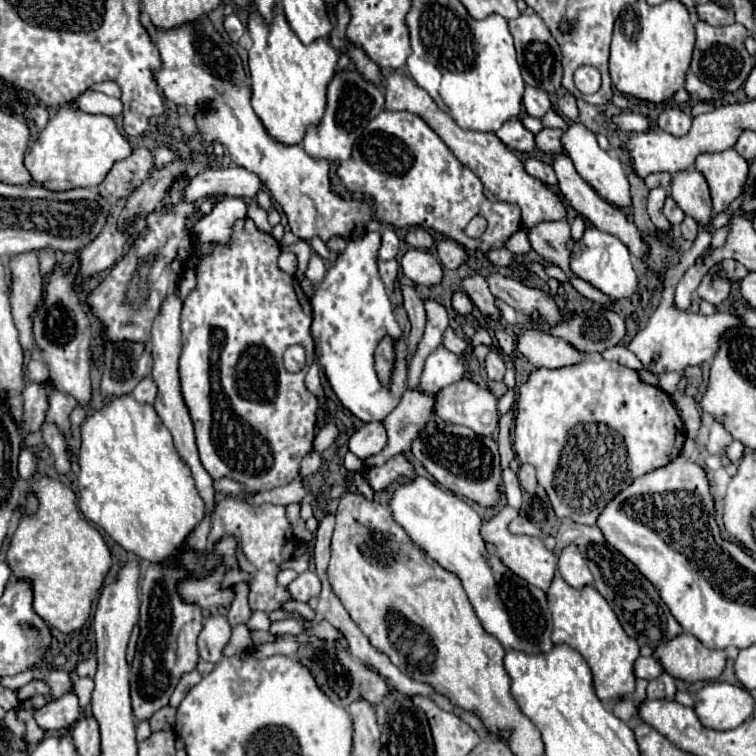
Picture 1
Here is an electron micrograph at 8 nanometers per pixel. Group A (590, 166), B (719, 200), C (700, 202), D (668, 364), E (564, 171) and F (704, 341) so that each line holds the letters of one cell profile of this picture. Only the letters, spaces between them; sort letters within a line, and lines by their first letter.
A
B
C
D F
E

